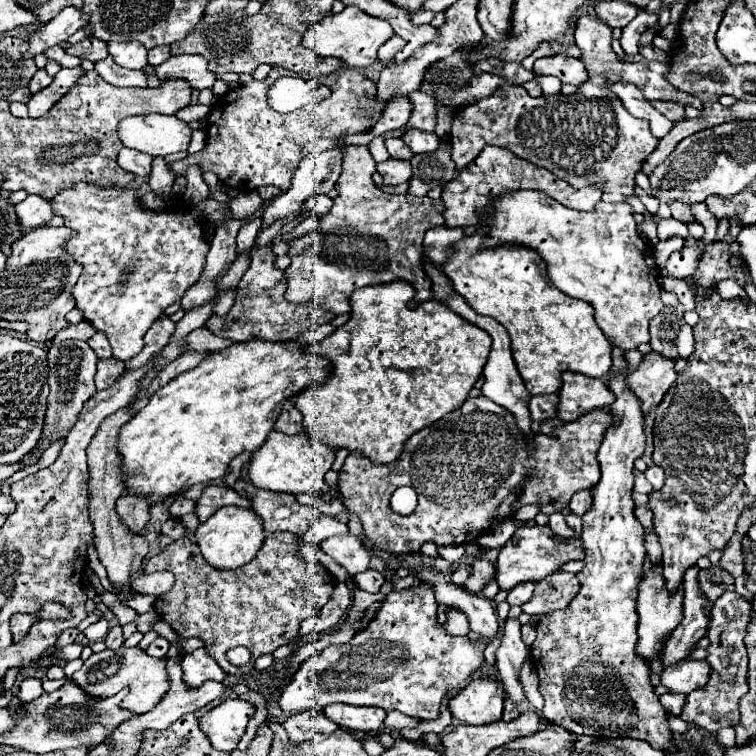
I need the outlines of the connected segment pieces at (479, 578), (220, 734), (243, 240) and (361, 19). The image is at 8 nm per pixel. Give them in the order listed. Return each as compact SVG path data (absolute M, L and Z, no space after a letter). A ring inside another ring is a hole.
M479 553L471 563L469 577L467 577L463 589L467 589L467 593L481 593L493 577L495 577L495 565L489 561L489 557L485 553Z
M225 699L199 719L199 727L213 747L231 753L233 741L239 741L245 733L245 713L255 713L255 707L249 701Z
M255 217L251 219L249 223L245 223L241 229L239 229L239 235L237 235L237 255L247 251L253 243L255 243L255 237L261 229L261 217Z
M345 7L341 13L329 13L319 23L309 25L303 35L305 47L313 49L323 57L335 57L347 67L369 67L377 59L377 49L393 35L393 29L387 21L371 17L357 7Z

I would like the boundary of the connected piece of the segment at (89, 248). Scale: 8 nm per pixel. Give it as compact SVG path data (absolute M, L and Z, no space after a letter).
M75 183L51 197L53 213L63 217L65 227L75 231L75 235L65 241L65 249L73 261L83 267L73 289L75 307L83 313L83 321L89 321L97 331L107 335L113 359L117 361L129 361L143 349L143 337L149 327L169 305L179 301L183 293L199 281L209 251L209 245L203 239L203 224L191 205L183 203L169 211L151 211L145 209L139 199L141 193L137 189L101 187L91 183Z

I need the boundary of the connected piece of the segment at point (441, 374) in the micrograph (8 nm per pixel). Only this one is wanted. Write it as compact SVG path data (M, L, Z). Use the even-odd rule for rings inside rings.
M405 281L361 287L351 297L351 319L337 327L325 341L309 347L311 353L331 361L333 373L327 383L307 387L295 397L295 407L303 413L303 427L313 441L359 453L377 465L387 465L401 455L405 441L413 433L455 411L469 397L469 391L487 363L491 335L465 321L437 299L409 309L407 301L413 295L415 289Z

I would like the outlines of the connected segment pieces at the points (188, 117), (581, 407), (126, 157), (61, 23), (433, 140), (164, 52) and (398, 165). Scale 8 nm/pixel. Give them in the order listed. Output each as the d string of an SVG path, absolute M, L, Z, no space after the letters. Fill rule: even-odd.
M187 105L187 107L183 107L181 111L177 111L175 115L177 115L179 119L191 123L191 121L205 119L205 117L209 115L209 111L211 111L211 107L207 107L207 105Z
M567 371L563 373L563 387L559 391L557 417L565 423L571 423L591 411L609 409L613 401L615 395L601 379Z
M123 147L119 151L119 165L125 171L129 171L133 175L139 175L139 177L149 177L151 161L153 161L153 157L145 155L141 151L133 151L133 149L127 149L127 147Z
M65 7L49 23L45 23L39 31L29 35L27 57L35 57L35 55L47 51L49 47L55 47L55 45L67 41L77 29L81 29L87 23L87 19L89 17L87 15L83 17L83 13L79 9Z
M419 129L405 131L405 135L401 139L407 143L407 147L413 153L429 153L439 147L439 137L435 133L427 133L427 131L419 131Z
M159 45L155 49L149 51L149 65L161 65L163 61L167 61L171 55L169 55L169 47L167 45Z
M387 159L383 163L377 163L377 171L381 173L381 177L387 185L399 185L399 183L407 183L411 179L411 163L409 161Z

